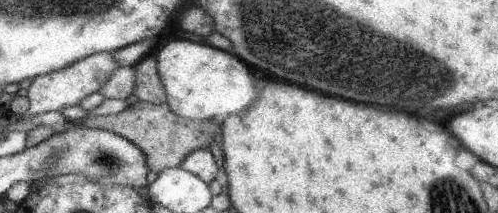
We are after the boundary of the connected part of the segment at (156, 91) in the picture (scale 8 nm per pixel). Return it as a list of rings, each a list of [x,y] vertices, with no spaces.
[[[156,57],[140,59],[132,66],[132,69],[136,71],[134,95],[140,101],[152,103],[152,105],[160,105],[167,101],[166,90],[157,70]]]

